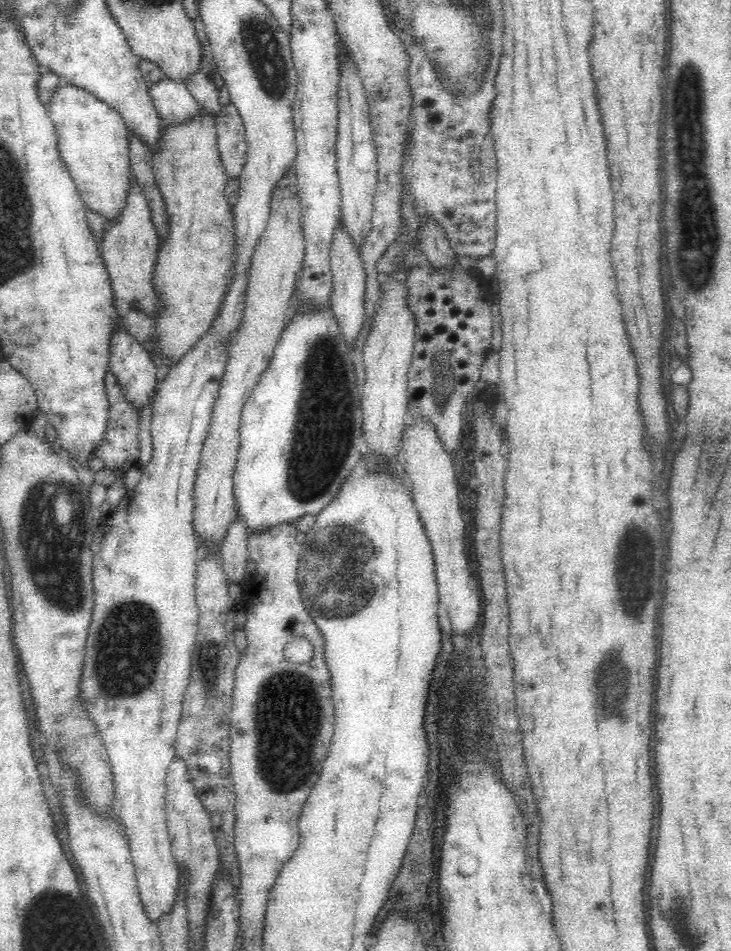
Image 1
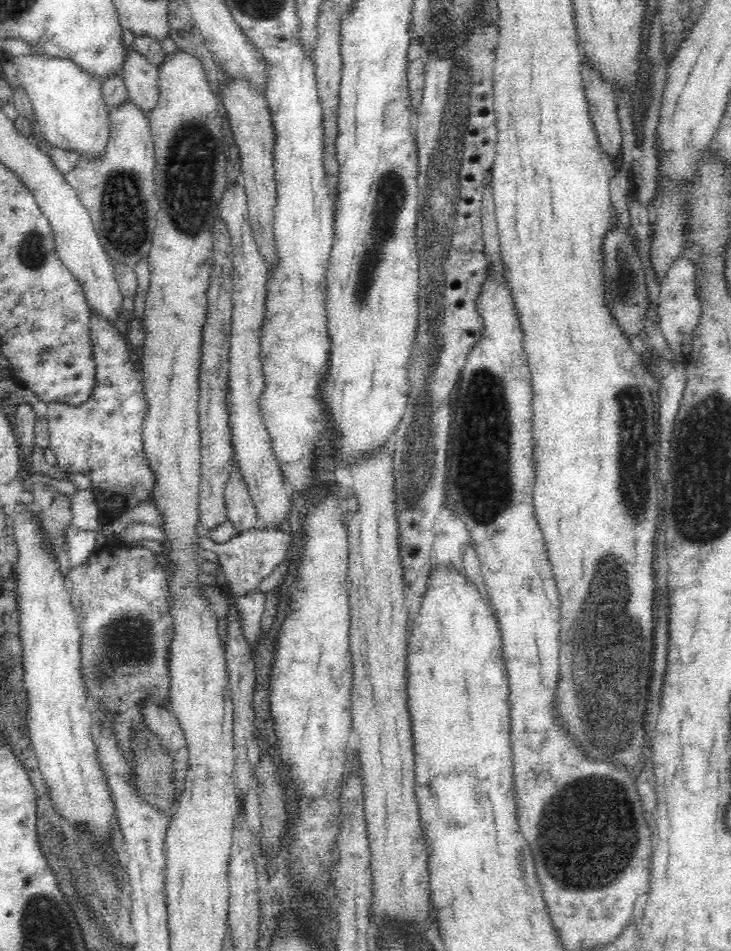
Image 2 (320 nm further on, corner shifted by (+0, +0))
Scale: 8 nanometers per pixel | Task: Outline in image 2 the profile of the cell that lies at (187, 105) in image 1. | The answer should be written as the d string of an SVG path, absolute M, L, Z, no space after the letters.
M130 50L124 62L122 77L129 92L130 102L149 120L160 98L158 67L150 64L142 54Z

